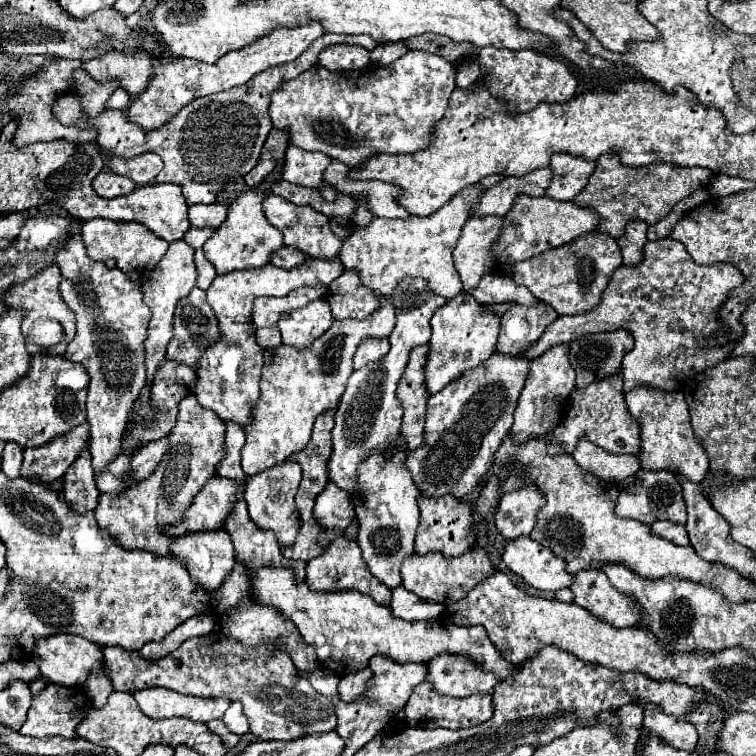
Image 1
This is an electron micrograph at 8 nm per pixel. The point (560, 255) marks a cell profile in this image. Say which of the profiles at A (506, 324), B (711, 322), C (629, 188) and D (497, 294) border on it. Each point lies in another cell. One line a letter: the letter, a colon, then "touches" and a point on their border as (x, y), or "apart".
A: touches (550, 305)
B: touches (598, 302)
C: touches (607, 234)
D: touches (521, 284)

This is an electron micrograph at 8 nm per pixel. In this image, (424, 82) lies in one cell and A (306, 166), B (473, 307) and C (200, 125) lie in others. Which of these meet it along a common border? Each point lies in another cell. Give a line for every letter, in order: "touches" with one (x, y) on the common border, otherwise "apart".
A: touches (312, 151)
B: apart
C: touches (281, 86)

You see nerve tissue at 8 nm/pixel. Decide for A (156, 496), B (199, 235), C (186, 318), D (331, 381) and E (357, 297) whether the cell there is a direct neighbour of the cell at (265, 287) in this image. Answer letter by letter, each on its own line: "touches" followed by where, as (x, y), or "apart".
A: touches (208, 409)
B: apart
C: touches (218, 325)
D: touches (259, 389)
E: touches (336, 278)

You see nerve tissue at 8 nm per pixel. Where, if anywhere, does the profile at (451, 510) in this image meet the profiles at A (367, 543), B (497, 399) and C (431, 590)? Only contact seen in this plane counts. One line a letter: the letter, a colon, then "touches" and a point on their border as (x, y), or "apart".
A: touches (418, 523)
B: touches (440, 496)
C: touches (442, 554)

